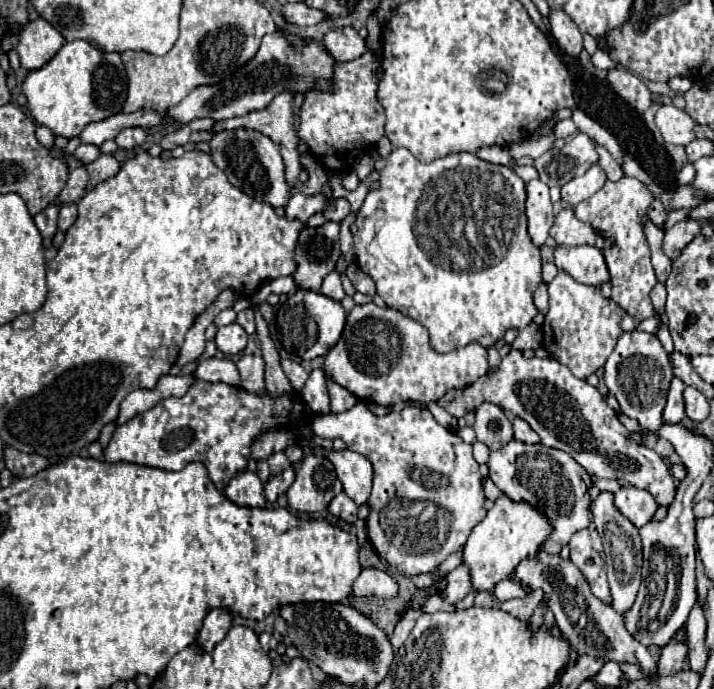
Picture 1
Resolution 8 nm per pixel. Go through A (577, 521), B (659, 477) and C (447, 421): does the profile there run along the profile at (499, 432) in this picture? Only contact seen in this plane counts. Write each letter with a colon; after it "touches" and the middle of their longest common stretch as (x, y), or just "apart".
A: touches (503, 446)
B: touches (491, 403)
C: apart

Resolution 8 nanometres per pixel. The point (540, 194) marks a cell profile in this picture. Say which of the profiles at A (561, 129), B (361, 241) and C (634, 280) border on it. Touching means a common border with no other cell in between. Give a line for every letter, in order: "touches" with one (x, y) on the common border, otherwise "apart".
A: apart
B: touches (526, 218)
C: apart

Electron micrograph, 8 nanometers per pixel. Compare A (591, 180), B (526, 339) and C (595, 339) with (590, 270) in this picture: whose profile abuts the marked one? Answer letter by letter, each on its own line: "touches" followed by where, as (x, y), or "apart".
A: apart
B: apart
C: touches (577, 280)

